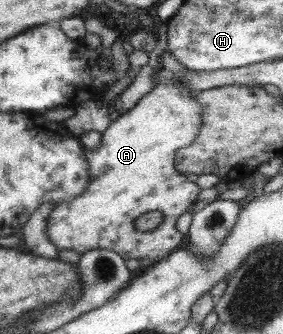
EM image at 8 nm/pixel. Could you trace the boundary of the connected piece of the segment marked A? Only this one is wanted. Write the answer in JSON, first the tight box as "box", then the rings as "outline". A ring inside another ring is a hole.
{"box":[46,74,200,260],"outline":[[[160,74],[153,78],[152,90],[144,94],[132,108],[118,116],[114,121],[110,121],[106,130],[101,132],[100,143],[94,149],[84,150],[84,158],[88,162],[88,186],[82,194],[74,196],[68,202],[56,204],[54,210],[50,212],[46,220],[46,237],[58,250],[74,250],[82,255],[88,250],[104,249],[110,250],[121,256],[123,260],[127,258],[148,257],[148,260],[162,260],[174,249],[179,249],[185,240],[185,236],[180,234],[174,223],[178,216],[184,214],[188,206],[196,201],[199,193],[198,186],[194,182],[188,182],[185,175],[180,175],[174,171],[174,153],[179,148],[190,145],[200,129],[200,104],[192,90],[184,88],[178,84],[177,74],[170,76]],[[158,210],[164,218],[158,228],[150,230],[144,235],[136,233],[133,222],[146,212]]]}

